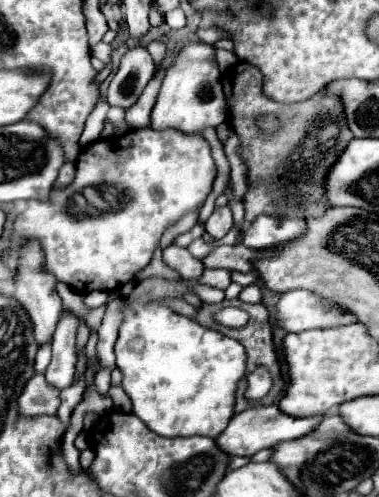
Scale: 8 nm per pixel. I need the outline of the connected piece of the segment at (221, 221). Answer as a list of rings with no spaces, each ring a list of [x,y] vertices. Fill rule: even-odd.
[[[223,206],[223,208],[215,210],[215,212],[209,216],[209,220],[207,220],[207,224],[205,224],[205,230],[207,230],[207,234],[213,236],[215,240],[219,240],[229,232],[231,224],[233,224],[232,211],[229,210],[229,206]]]

